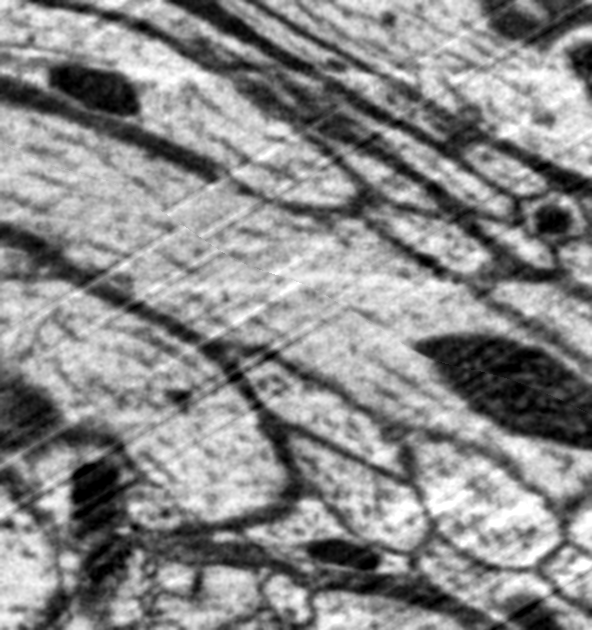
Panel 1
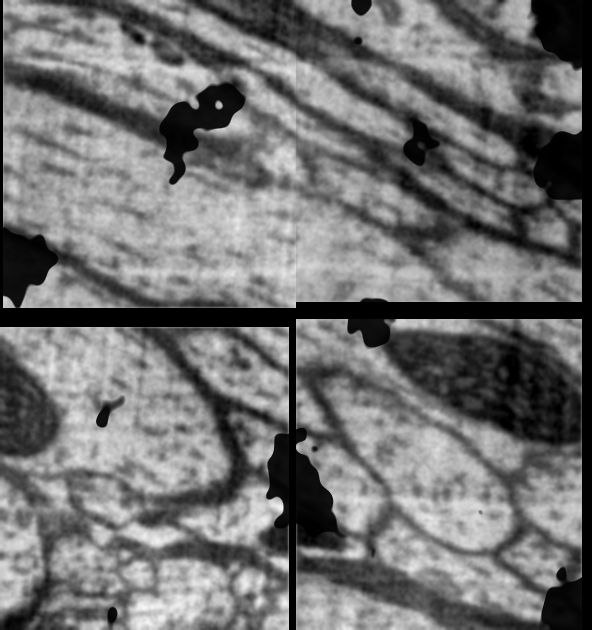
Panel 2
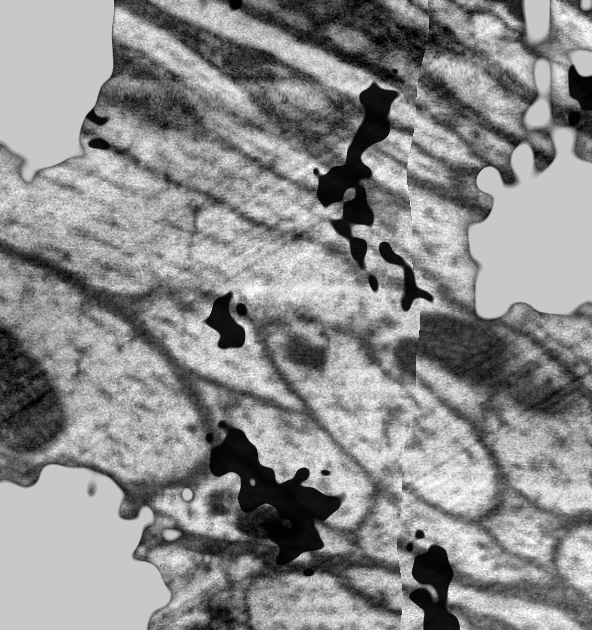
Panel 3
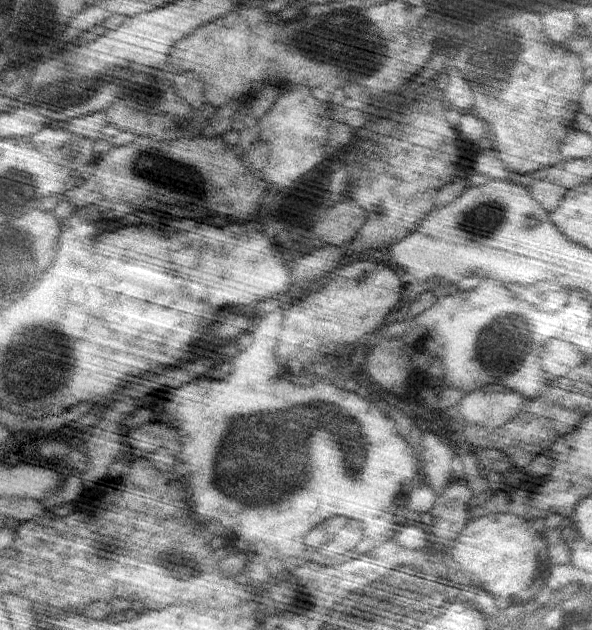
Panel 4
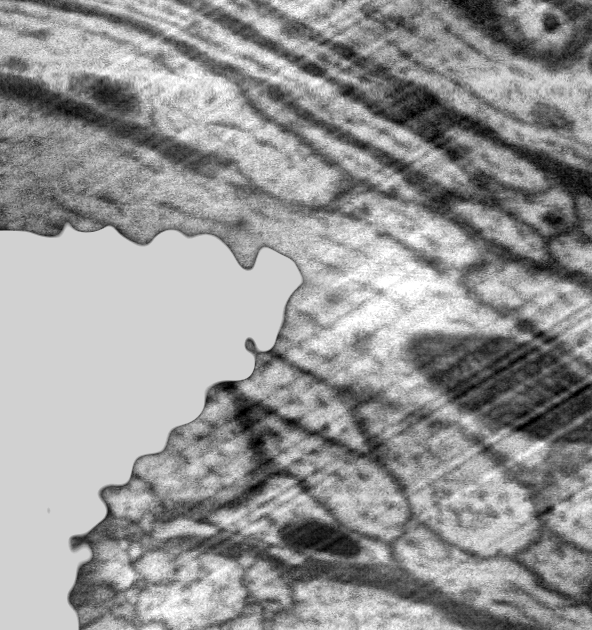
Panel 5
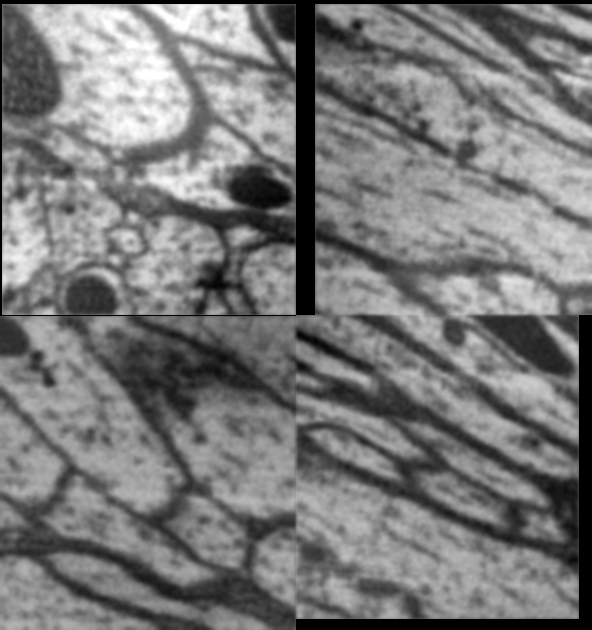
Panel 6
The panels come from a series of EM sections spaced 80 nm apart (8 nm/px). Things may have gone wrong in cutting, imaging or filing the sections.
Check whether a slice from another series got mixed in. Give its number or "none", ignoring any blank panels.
4

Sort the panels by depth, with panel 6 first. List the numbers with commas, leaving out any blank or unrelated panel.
6, 3, 2, 5, 1

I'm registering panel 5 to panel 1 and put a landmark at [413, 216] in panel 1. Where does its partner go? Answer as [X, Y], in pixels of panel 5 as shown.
[424, 221]

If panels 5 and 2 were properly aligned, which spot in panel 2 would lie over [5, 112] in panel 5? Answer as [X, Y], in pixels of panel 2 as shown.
[8, 105]

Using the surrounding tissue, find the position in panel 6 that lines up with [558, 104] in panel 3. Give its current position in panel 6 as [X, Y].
[544, 420]

